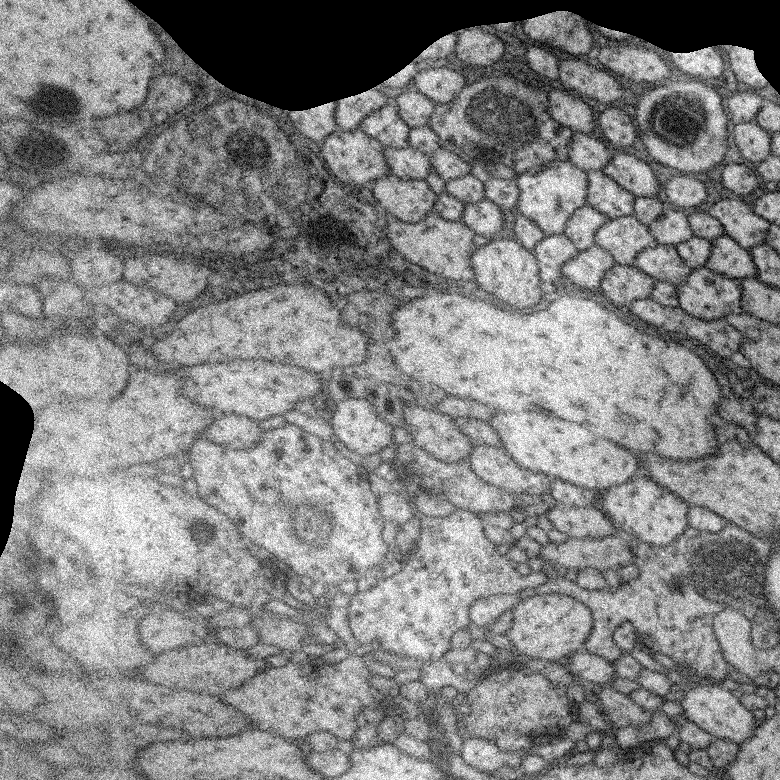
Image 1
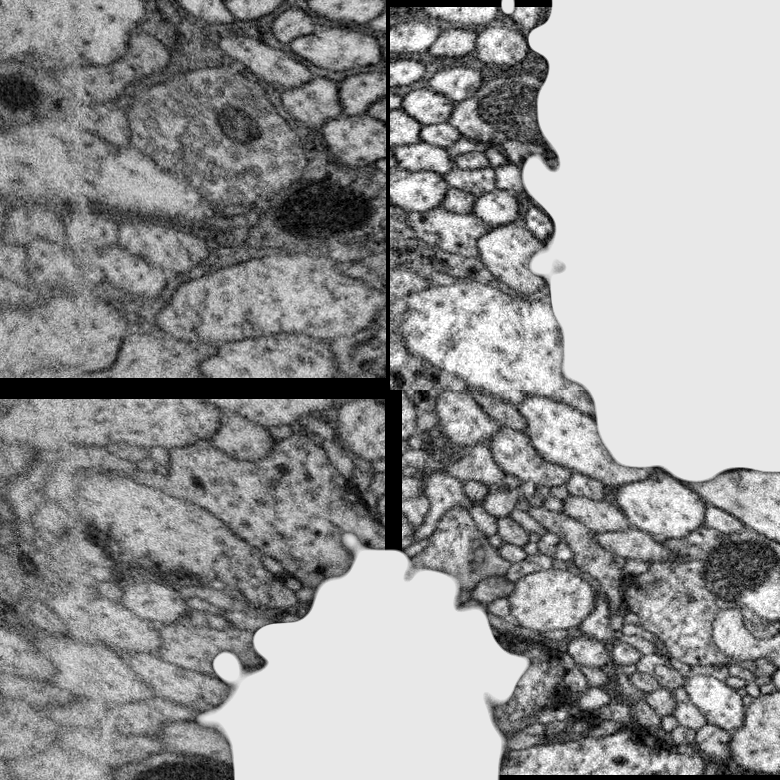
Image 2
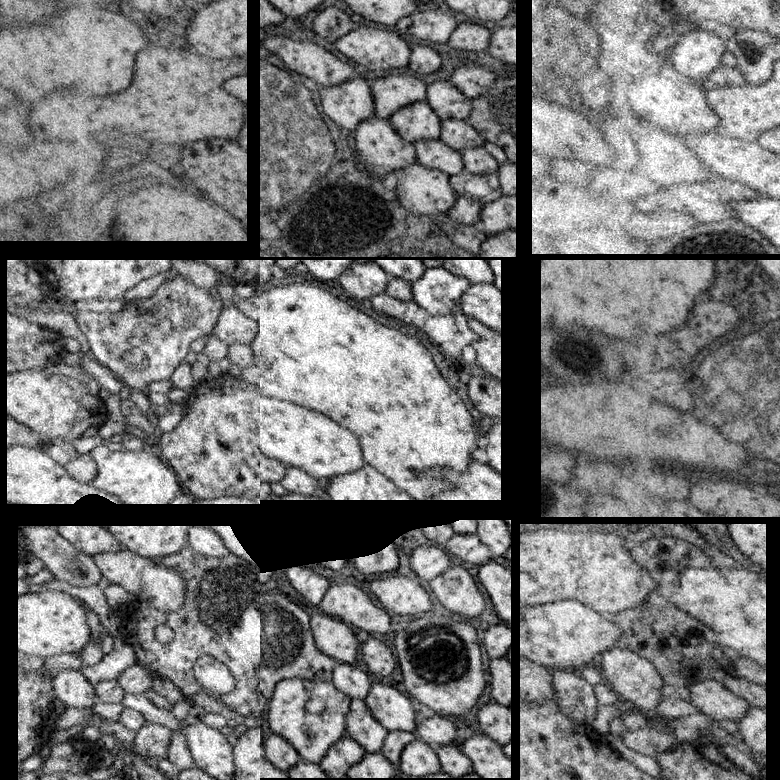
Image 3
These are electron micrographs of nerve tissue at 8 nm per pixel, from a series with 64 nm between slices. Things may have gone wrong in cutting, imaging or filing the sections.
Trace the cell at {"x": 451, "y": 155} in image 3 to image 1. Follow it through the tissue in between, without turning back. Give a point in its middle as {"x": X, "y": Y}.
{"x": 407, "y": 163}

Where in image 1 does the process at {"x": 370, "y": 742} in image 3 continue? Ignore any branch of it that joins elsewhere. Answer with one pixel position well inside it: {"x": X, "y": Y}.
{"x": 606, "y": 195}

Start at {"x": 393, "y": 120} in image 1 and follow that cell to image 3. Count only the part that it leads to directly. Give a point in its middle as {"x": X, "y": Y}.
{"x": 419, "y": 122}

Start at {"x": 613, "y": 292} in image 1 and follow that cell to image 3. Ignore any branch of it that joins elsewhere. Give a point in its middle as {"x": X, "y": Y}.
{"x": 364, "y": 280}

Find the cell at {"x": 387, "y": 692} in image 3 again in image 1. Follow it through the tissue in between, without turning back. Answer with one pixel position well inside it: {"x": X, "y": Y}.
{"x": 634, "y": 176}

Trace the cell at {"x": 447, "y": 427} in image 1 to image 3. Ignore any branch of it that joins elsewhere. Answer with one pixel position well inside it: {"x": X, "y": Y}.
{"x": 711, "y": 698}

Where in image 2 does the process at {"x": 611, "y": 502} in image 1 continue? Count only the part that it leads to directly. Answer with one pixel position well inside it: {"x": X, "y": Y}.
{"x": 668, "y": 509}

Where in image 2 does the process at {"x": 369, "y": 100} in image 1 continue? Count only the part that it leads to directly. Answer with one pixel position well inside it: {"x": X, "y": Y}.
{"x": 363, "y": 92}

